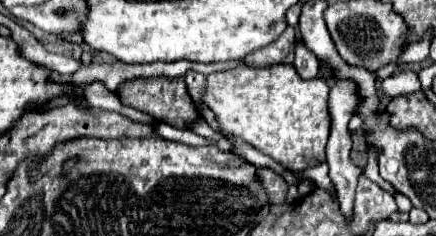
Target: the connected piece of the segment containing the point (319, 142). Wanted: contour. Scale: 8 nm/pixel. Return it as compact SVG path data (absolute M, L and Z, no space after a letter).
M279 63L265 69L237 67L211 75L187 71L185 81L193 103L209 107L215 113L219 129L255 145L255 149L281 161L287 169L301 171L325 161L331 119L327 111L329 85L321 77L305 81L293 65Z

